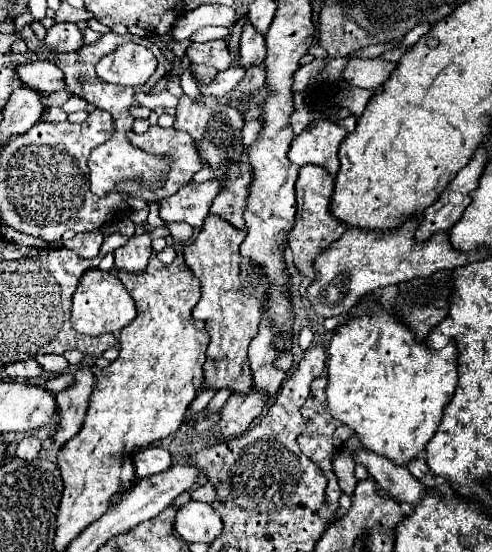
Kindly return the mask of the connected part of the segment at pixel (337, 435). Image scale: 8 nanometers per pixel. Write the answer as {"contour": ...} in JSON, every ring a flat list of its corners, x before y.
{"contour":[[325,375,313,379,311,393,309,393,305,405,301,407,301,415,303,415,303,419,305,419,305,431,297,437,297,445,299,445,299,449,301,449,313,463,317,463,317,465,321,467,321,471,323,471,325,477,329,479,329,483,327,483,329,507,331,507,333,511,337,511,337,507,339,507,337,501,339,501,339,497,341,497,341,489,339,489,339,483,337,483,335,473,333,473,333,469,331,469,331,459,333,459,335,451,339,451,341,445,343,445,349,437,353,437,353,431,351,431,347,425,341,425,341,421,337,421,335,417,329,415,327,405,325,405,325,387,327,387,327,377,325,377]]}

